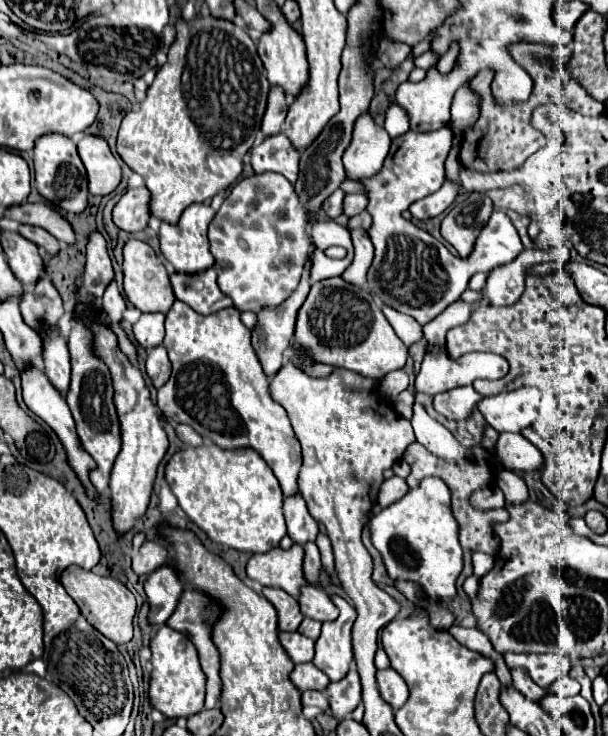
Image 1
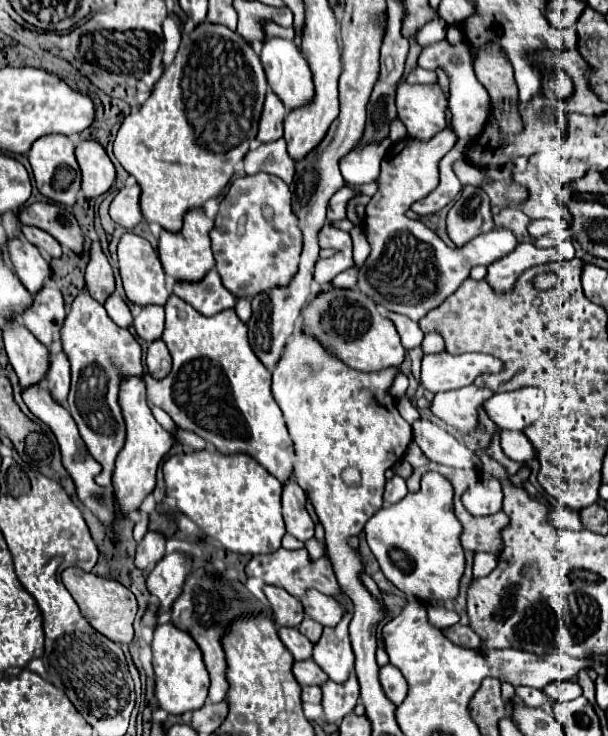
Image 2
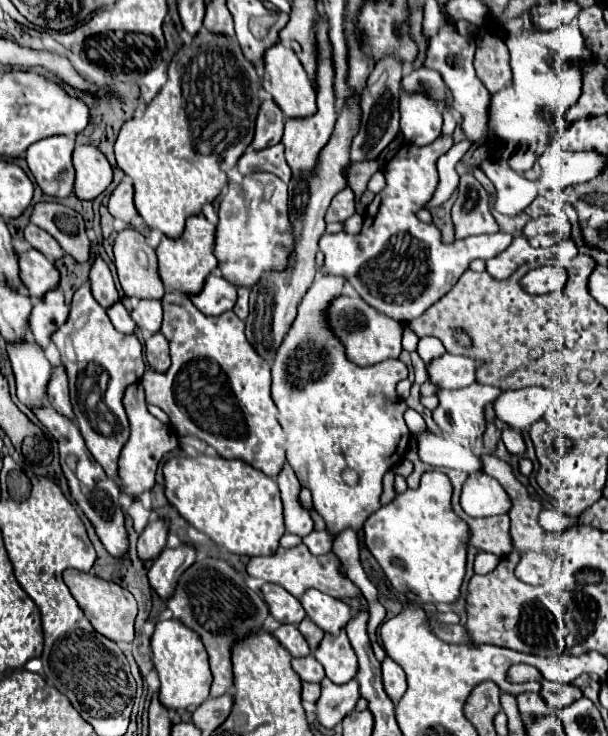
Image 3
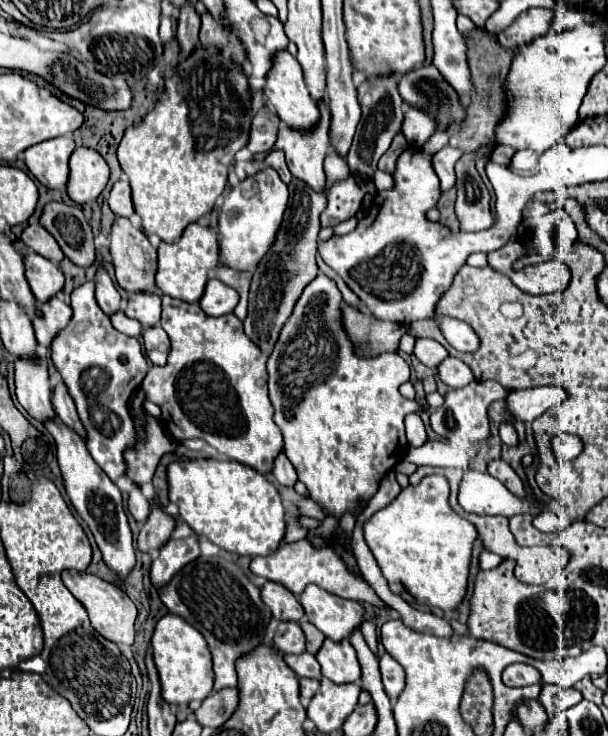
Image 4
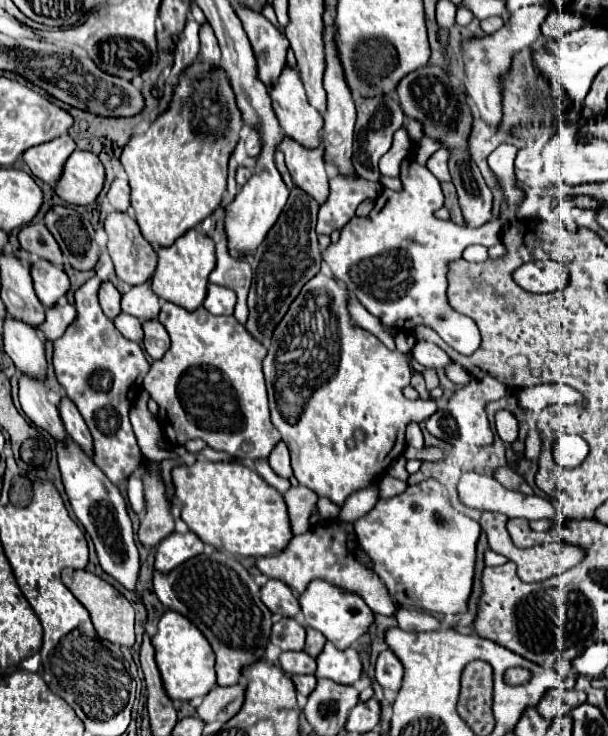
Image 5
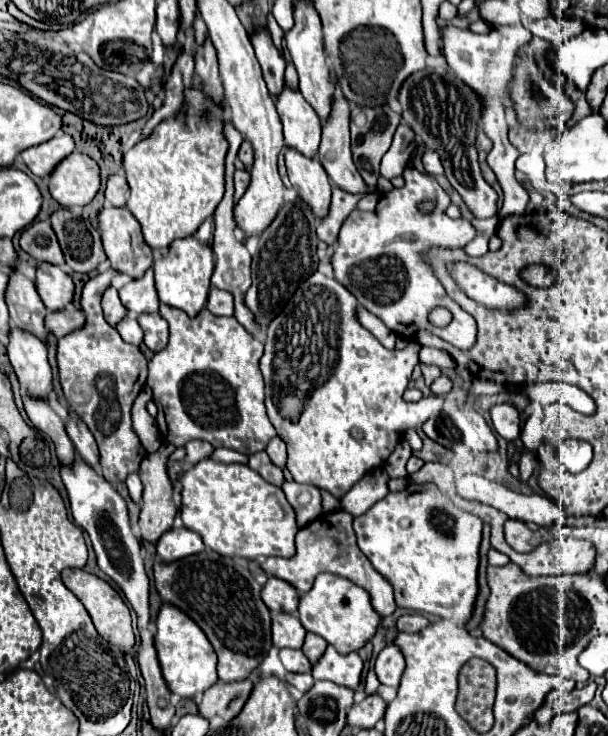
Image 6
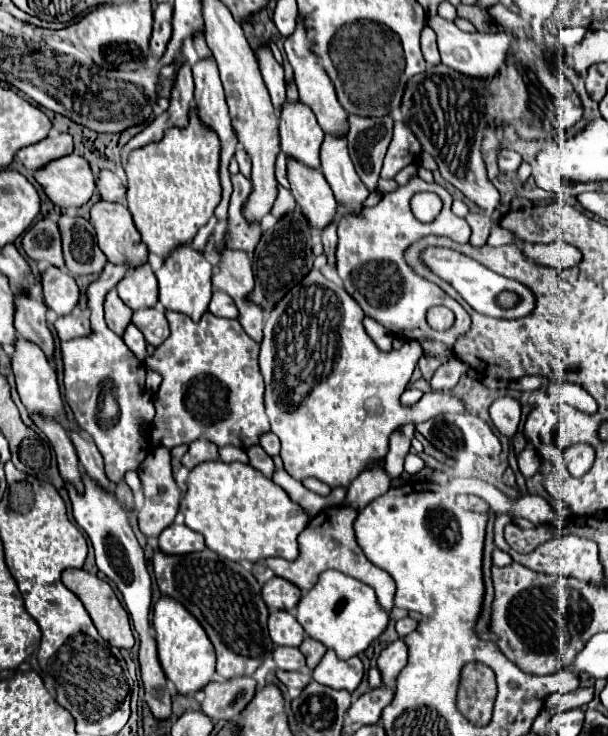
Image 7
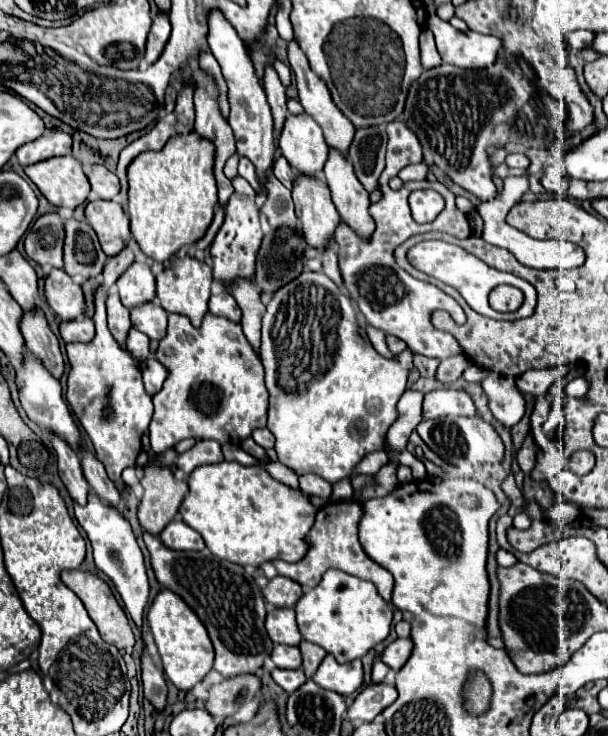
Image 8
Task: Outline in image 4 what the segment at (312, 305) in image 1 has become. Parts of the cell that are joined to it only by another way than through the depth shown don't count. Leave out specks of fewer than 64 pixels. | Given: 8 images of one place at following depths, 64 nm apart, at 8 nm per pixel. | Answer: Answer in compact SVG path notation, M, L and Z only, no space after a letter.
M352 306L342 308L344 328L356 342L358 352L376 356L380 352L396 352L398 340L406 332L404 326L386 320L376 320L368 310L356 310Z

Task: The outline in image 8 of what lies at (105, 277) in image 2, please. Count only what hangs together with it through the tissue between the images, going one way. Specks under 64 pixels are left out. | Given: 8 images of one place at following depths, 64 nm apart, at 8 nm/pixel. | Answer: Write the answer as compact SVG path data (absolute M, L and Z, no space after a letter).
M116 290L110 292L110 296L106 300L106 310L108 310L108 330L112 332L114 340L120 344L120 348L126 350L128 330L132 328L132 324L130 324L130 310L120 302Z

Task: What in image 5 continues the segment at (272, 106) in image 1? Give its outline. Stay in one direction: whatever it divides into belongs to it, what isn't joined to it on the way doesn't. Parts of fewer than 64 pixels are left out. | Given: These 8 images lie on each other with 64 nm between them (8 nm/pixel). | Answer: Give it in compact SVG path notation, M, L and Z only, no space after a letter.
M250 130L248 136L246 136L246 154L248 154L250 158L254 158L254 156L260 154L260 136L258 136L256 130L254 130L254 132Z

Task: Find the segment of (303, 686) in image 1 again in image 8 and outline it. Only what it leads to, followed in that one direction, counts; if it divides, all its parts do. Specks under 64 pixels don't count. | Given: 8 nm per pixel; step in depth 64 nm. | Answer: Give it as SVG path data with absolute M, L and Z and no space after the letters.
M276 644L272 650L272 662L278 668L300 668L302 666L302 656L298 646L288 646L288 644Z

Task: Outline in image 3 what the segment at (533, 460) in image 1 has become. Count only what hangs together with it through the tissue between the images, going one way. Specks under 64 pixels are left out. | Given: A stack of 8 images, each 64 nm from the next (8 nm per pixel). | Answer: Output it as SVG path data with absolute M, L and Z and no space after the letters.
M506 428L506 430L502 430L501 432L501 439L511 454L523 456L526 446L523 436L520 436L518 431Z

